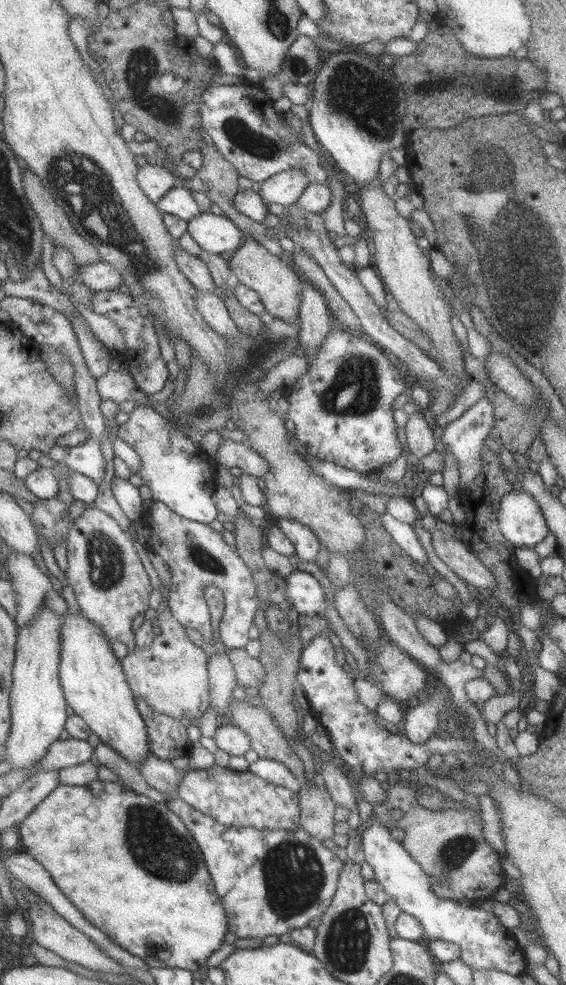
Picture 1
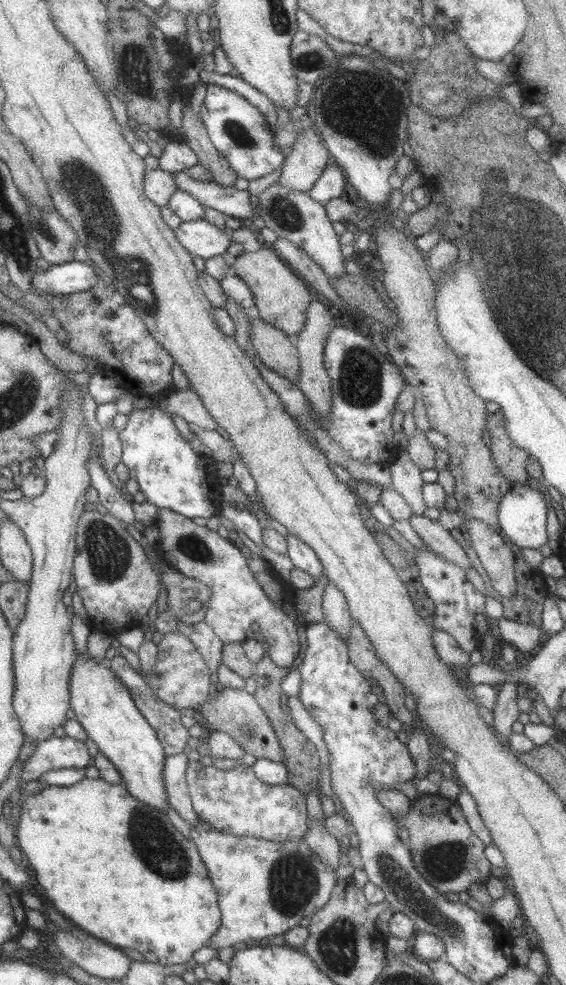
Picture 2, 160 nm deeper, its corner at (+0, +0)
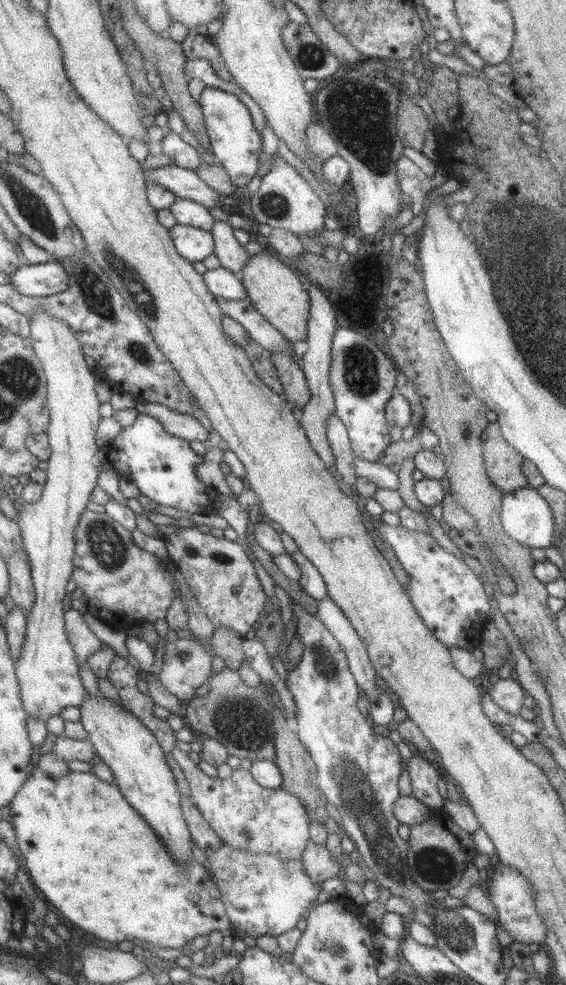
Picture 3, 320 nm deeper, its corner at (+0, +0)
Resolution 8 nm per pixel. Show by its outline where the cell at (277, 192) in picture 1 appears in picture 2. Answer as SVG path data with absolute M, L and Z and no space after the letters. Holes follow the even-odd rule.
M309 127L304 128L301 134L297 135L297 140L288 148L277 183L288 188L288 191L305 193L321 176L321 172L330 161L332 161L330 152L324 147L324 142L317 130L311 130Z

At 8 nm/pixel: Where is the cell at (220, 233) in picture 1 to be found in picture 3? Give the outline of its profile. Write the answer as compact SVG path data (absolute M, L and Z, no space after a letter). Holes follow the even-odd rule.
M175 223L168 231L177 254L191 263L202 262L213 252L214 240L206 230Z

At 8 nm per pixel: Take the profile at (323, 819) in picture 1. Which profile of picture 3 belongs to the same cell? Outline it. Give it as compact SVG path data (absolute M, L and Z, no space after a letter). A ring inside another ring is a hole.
M308 841L308 845L301 853L302 869L313 884L321 884L327 878L336 876L339 866L332 860L332 856L327 848L313 844Z

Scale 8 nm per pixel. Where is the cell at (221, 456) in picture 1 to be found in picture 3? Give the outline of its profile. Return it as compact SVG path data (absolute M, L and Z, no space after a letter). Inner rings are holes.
M137 402L134 406L138 413L152 416L161 424L162 429L171 436L186 441L200 441L203 443L208 432L192 415L175 412L163 404L155 402Z

